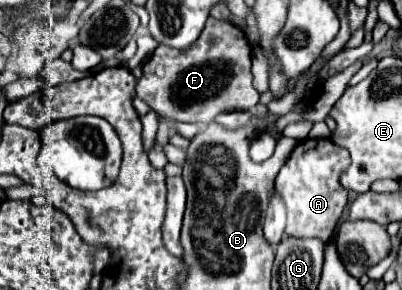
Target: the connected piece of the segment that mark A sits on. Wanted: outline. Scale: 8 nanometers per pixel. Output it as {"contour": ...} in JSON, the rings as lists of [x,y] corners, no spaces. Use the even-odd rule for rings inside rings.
{"contour":[[[303,139],[291,151],[289,159],[281,167],[275,189],[281,195],[287,209],[285,235],[293,239],[321,239],[327,243],[337,227],[337,221],[347,205],[347,189],[341,187],[339,175],[351,163],[349,151],[333,143],[331,139]]]}

